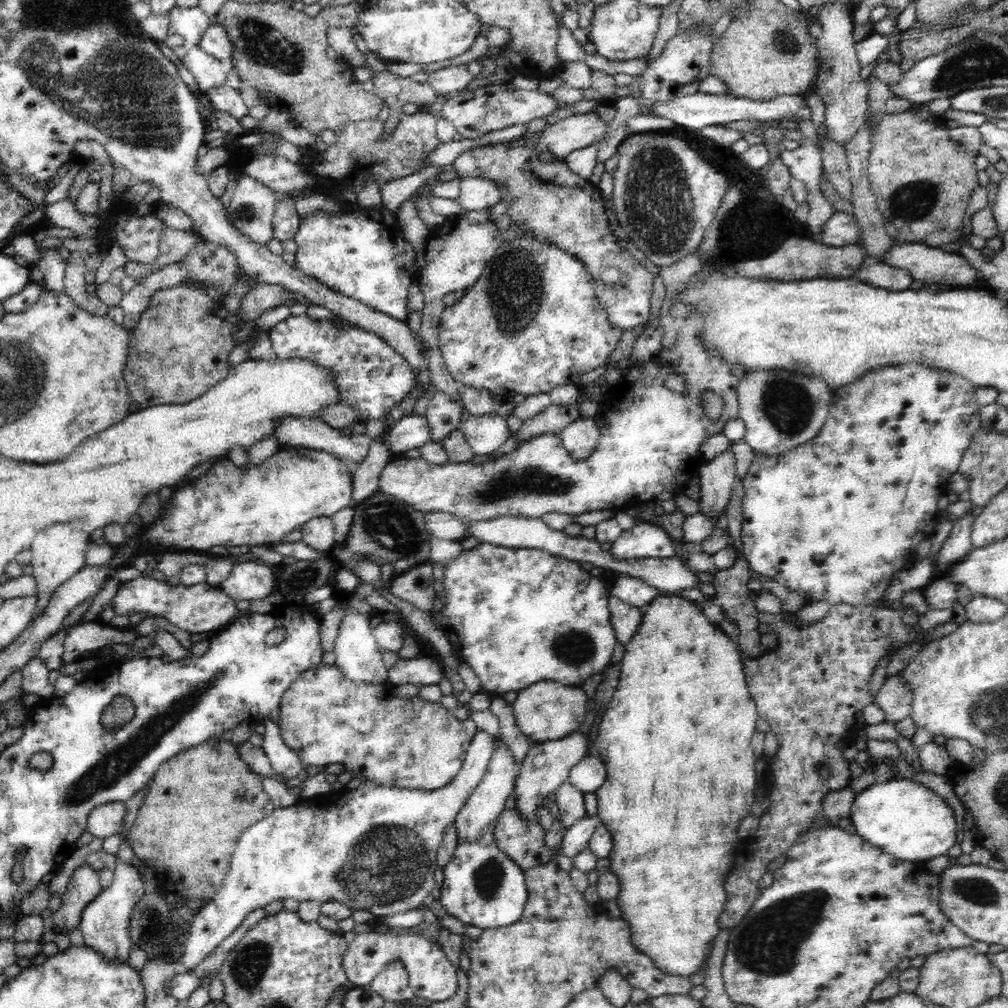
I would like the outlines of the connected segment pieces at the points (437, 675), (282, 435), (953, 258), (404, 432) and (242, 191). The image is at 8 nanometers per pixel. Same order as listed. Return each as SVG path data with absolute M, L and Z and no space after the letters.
M418 656L398 660L394 666L388 669L387 675L393 686L421 687L438 684L443 678L442 667L442 661L438 657Z
M282 418L274 434L282 443L290 446L313 447L329 451L338 459L348 462L352 467L366 458L372 437L351 433L346 435L341 429L332 428L326 422L313 418Z
M896 242L884 251L875 262L904 268L910 272L915 280L930 284L934 282L940 284L943 288L971 286L972 283L979 281L977 270L968 264L961 254L946 252L942 248L930 247L922 242Z
M407 414L396 420L390 430L382 436L393 453L405 453L412 448L420 448L432 440L430 425L426 415Z
M250 175L240 176L236 180L230 205L225 209L227 222L234 225L253 244L266 246L272 239L272 218L277 194L266 183Z

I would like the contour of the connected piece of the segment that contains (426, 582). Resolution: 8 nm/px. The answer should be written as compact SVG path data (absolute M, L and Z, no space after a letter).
M430 562L410 567L403 573L394 574L390 592L414 605L418 610L431 613L437 594L432 574L434 572Z

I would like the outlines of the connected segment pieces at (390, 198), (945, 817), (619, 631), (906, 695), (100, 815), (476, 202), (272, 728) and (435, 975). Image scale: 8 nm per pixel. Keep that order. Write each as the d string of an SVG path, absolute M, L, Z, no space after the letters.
M453 163L447 164L446 166L434 166L430 164L430 166L423 167L418 172L410 174L410 176L398 178L398 182L390 182L390 186L382 186L381 203L391 212L395 212L428 179L436 176L440 172L446 172L448 170L456 172Z
M912 779L872 783L859 791L851 806L851 830L886 854L907 861L928 861L956 845L954 810L934 790Z
M610 598L611 622L615 637L624 646L634 636L642 620L643 608L628 605L618 598Z
M898 674L886 678L875 696L875 703L885 712L885 722L896 724L908 718L912 708L913 692Z
M112 802L94 807L88 818L87 832L96 838L105 839L120 834L124 825L125 804Z
M460 178L460 194L457 201L461 204L464 212L470 210L484 210L492 208L500 202L503 193L501 182L488 180L487 178Z
M266 718L263 722L265 732L263 734L263 745L261 746L268 755L272 768L280 773L284 779L294 778L300 774L302 768L306 768L303 762L299 760L298 753L288 749L279 736L278 724L273 720Z
M392 930L388 934L366 932L366 934L356 934L356 938L348 943L347 950L342 956L342 968L352 985L363 987L369 985L390 962L398 961L407 970L409 985L414 996L432 1002L444 1002L456 994L458 967L444 956L442 950L438 948L438 944L428 942L424 936L408 934L406 930Z

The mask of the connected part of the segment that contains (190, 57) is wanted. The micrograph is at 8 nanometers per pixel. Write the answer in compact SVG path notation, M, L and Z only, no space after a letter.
M199 46L190 47L181 62L192 72L200 90L208 92L224 85L228 71L226 62L206 54Z

